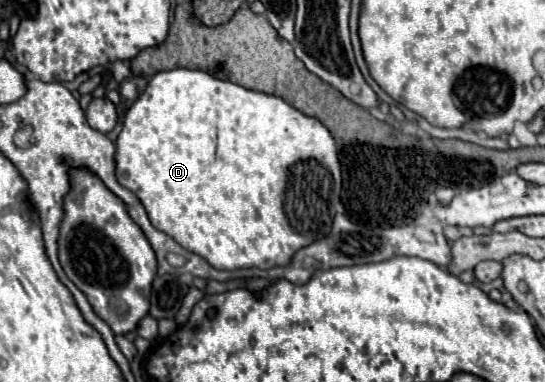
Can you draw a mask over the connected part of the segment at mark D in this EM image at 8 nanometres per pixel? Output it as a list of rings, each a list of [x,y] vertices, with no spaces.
[[[171,69],[171,71],[159,71],[157,75],[153,75],[145,91],[137,97],[137,101],[125,113],[123,129],[117,135],[113,159],[115,159],[117,181],[139,197],[153,227],[171,235],[181,247],[185,247],[191,253],[201,255],[209,265],[217,269],[243,269],[243,267],[271,269],[277,265],[287,265],[295,251],[329,235],[331,221],[335,217],[335,203],[339,201],[339,193],[341,193],[341,163],[337,157],[337,145],[331,133],[321,125],[321,121],[303,115],[299,109],[291,107],[281,97],[251,91],[231,81],[215,79],[205,71]]]

